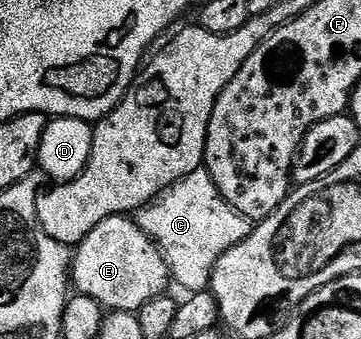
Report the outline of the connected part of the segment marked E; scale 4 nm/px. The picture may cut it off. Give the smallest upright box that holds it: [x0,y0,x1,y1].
[71,215,171,313]

